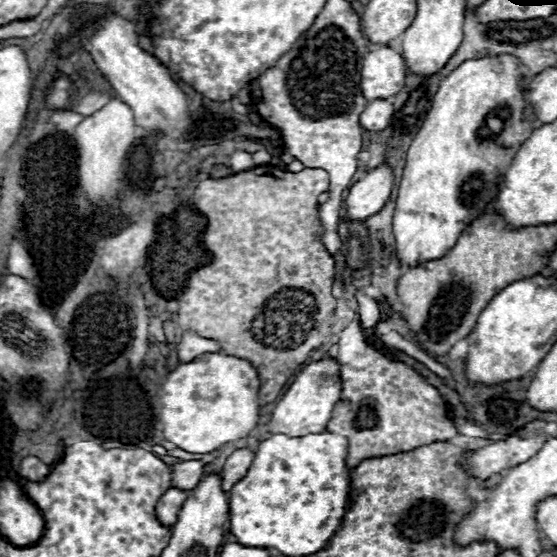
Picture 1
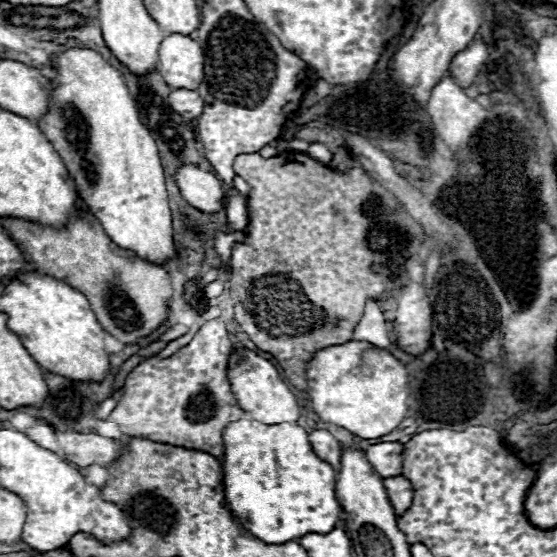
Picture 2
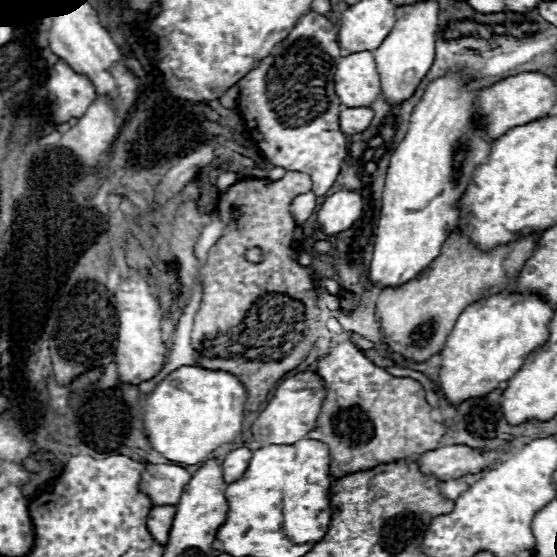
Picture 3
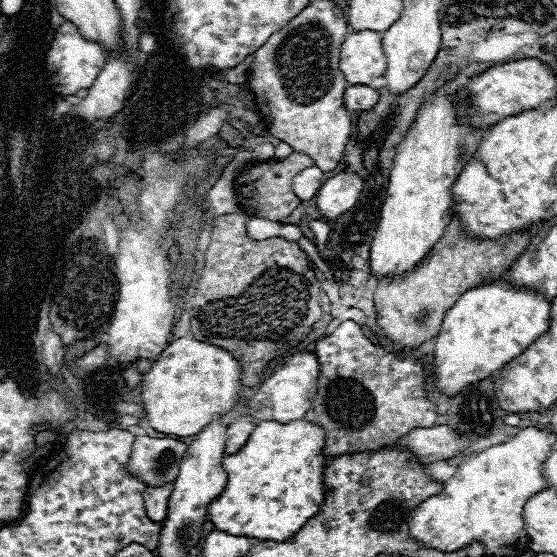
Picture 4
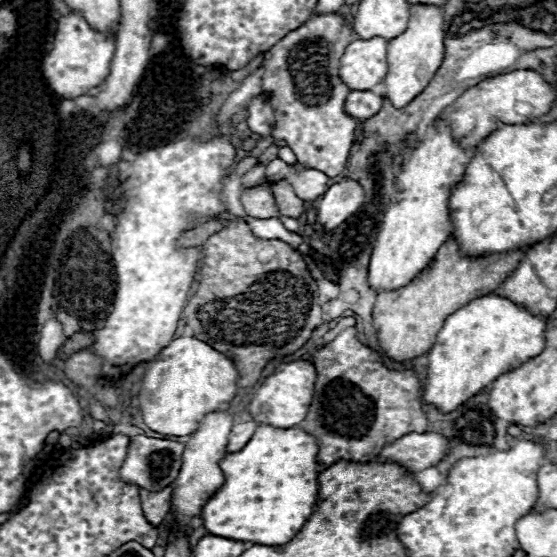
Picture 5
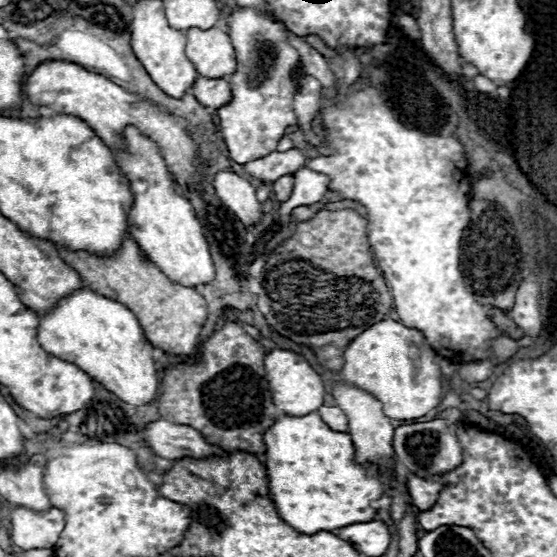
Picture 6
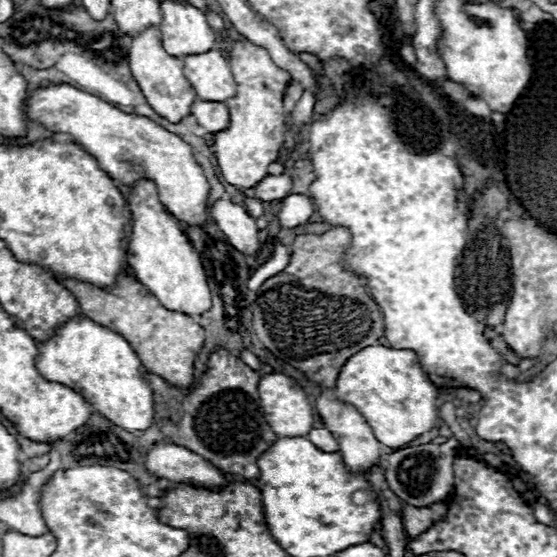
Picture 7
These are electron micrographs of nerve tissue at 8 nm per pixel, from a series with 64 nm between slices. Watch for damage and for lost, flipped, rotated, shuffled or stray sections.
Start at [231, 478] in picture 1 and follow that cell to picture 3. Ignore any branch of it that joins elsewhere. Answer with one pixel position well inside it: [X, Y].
[236, 463]

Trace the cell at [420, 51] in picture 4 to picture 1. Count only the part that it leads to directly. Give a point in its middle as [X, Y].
[436, 35]

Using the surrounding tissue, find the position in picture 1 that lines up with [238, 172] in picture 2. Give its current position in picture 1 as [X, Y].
[324, 186]

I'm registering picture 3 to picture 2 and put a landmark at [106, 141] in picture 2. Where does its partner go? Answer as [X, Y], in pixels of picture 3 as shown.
[438, 154]

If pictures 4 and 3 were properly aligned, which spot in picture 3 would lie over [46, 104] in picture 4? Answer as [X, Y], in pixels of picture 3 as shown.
[39, 134]

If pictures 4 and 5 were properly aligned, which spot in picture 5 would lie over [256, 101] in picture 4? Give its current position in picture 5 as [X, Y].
[262, 104]

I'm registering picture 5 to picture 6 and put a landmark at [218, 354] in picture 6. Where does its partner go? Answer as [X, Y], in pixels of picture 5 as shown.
[357, 367]

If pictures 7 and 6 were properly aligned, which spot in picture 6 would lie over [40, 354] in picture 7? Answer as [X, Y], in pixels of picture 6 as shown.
[49, 334]

